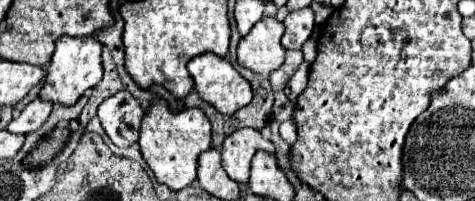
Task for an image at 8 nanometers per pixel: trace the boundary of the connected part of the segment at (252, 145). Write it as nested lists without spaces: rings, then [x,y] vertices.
[[[240,128],[224,138],[222,168],[236,182],[248,182],[250,162],[256,150],[274,150],[270,140],[264,140],[256,128]]]

